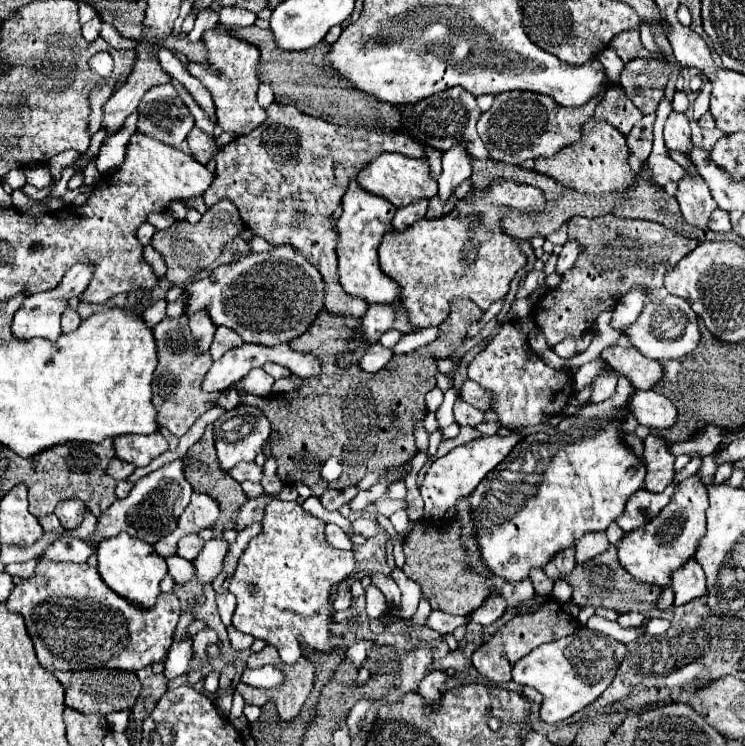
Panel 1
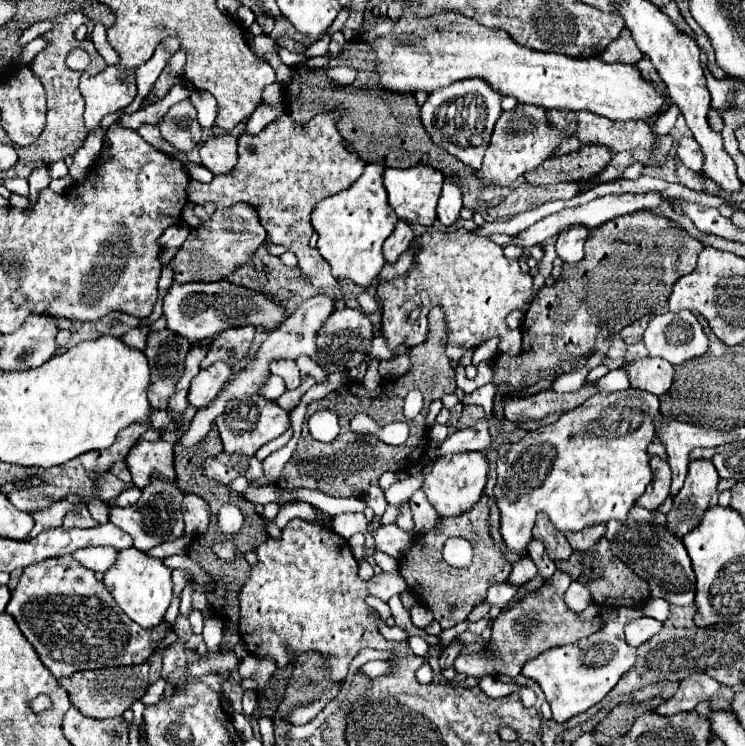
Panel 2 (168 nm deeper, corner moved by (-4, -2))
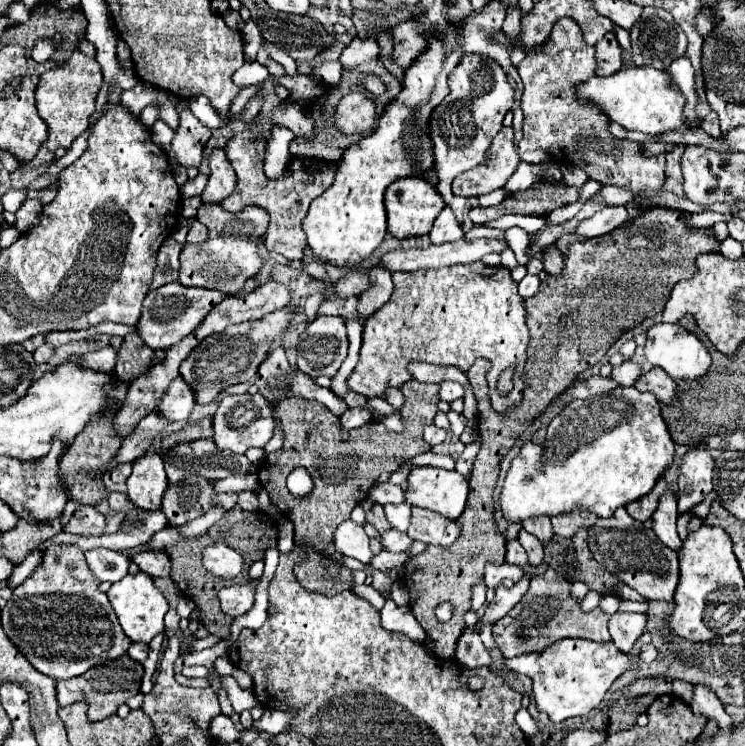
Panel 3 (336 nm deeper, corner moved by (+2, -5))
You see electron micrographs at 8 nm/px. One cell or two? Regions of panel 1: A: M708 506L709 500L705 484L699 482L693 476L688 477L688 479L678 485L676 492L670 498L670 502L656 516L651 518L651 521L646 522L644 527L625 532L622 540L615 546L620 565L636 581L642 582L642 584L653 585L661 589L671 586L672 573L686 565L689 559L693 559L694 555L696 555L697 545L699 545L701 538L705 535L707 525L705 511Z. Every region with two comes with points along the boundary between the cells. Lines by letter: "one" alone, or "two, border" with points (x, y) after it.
A: one

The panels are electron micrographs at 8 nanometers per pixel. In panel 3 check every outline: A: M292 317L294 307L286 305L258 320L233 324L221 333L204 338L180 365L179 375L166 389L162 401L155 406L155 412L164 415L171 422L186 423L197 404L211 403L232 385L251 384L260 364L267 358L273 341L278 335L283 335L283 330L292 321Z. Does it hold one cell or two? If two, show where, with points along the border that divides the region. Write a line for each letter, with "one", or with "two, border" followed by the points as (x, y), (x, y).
A: two, border (179, 375), (193, 390), (197, 403)

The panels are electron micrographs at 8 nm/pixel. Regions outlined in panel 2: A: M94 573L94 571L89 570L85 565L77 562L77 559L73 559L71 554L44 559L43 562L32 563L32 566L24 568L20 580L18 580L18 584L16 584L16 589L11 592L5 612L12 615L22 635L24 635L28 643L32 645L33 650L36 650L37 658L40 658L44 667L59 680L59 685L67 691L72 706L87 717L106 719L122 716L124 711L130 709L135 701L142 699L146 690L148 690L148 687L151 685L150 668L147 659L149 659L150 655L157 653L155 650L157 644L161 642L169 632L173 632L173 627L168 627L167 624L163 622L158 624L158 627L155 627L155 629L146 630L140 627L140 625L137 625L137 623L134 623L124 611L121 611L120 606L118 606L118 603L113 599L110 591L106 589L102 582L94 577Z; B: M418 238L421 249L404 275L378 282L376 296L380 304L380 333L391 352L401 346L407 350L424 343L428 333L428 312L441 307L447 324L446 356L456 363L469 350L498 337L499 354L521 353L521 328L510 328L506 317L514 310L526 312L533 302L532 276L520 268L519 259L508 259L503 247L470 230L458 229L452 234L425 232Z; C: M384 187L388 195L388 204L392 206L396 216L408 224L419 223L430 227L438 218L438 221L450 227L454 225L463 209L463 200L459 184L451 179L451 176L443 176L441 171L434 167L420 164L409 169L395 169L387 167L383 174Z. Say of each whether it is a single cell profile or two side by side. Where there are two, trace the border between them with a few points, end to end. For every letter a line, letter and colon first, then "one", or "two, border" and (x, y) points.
A: two, border (146, 662), (77, 670), (59, 680)
B: one
C: two, border (444, 176), (441, 193), (436, 204), (437, 217)

